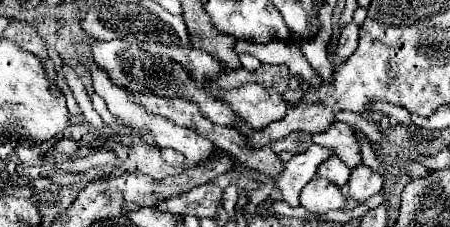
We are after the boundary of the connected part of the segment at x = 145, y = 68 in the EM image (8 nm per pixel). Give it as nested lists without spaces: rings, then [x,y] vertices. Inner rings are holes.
[[[97,39],[93,45],[93,61],[99,69],[103,69],[109,79],[115,83],[115,85],[121,85],[121,87],[127,87],[135,93],[155,93],[155,95],[167,95],[167,97],[185,97],[185,99],[191,99],[199,105],[201,113],[211,119],[213,123],[217,125],[241,125],[243,119],[239,119],[239,115],[235,115],[231,111],[231,105],[229,103],[223,103],[223,101],[215,101],[213,97],[209,97],[203,87],[191,79],[191,75],[177,63],[173,63],[171,59],[167,57],[153,57],[141,49],[133,49],[131,45],[123,43],[121,39],[113,39],[113,41],[101,41]]]

